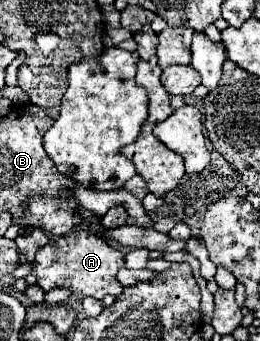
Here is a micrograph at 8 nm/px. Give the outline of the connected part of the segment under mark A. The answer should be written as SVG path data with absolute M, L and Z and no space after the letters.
M73 231L66 236L51 239L47 245L39 247L31 273L37 277L37 285L43 291L51 291L55 287L65 287L71 291L71 297L81 301L83 297L103 299L105 295L119 297L123 293L123 285L117 281L117 271L125 267L125 255L111 247L105 239L97 237L91 231Z

